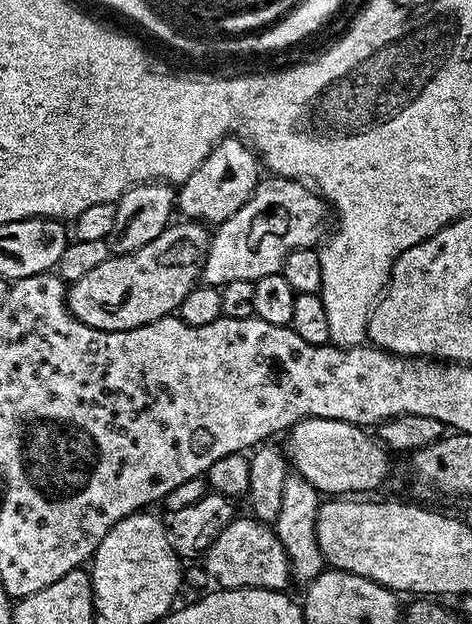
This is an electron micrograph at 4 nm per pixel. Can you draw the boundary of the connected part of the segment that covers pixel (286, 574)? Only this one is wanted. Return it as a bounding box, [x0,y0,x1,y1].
[203,515,293,590]

